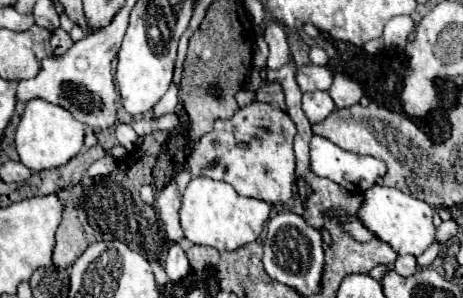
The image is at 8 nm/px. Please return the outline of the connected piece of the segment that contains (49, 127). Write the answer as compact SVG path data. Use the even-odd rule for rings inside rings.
M34 98L26 104L26 110L20 118L20 124L16 128L16 150L20 156L20 162L38 172L46 168L56 168L68 162L72 156L76 156L84 146L84 126L68 114L62 106L52 106L50 102L44 102L40 98Z

